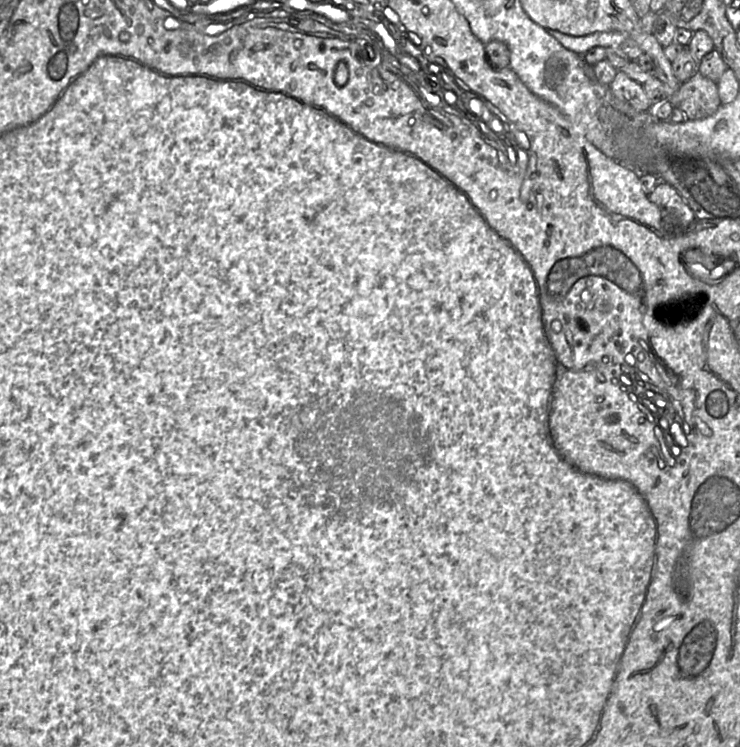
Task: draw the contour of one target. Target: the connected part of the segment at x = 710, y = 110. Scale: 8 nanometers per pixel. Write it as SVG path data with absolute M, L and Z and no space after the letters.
M696 72L682 83L668 99L673 108L680 109L685 120L701 120L711 116L721 105L716 83Z

